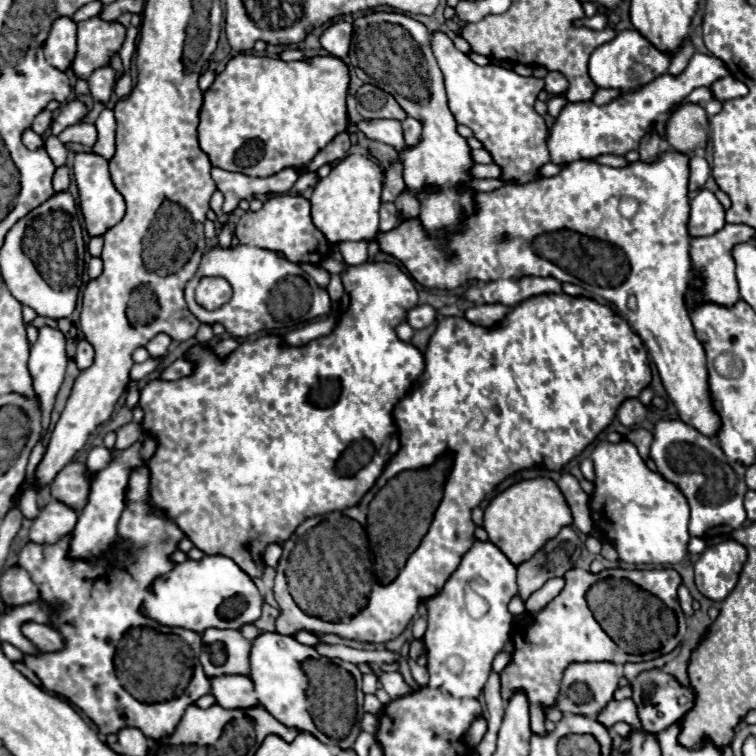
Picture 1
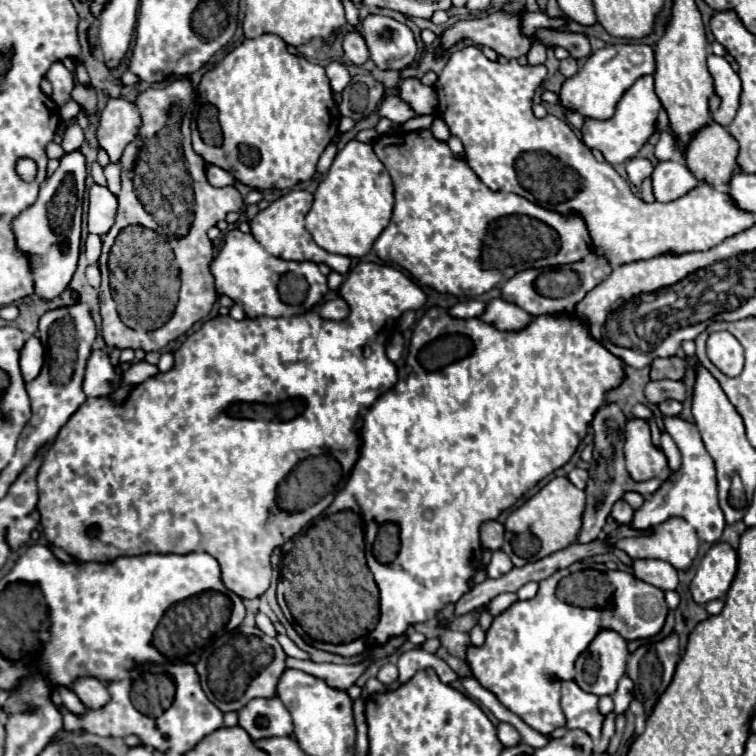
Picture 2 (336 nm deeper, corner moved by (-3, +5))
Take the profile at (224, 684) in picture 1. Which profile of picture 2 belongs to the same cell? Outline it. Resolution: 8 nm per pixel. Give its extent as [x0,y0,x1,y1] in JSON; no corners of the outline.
[239,699,293,741]

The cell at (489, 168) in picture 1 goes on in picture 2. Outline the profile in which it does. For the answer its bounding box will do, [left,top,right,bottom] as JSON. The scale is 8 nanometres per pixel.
[401,77,437,115]

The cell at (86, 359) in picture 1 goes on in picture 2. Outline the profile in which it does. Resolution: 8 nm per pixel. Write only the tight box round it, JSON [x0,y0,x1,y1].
[83,351,121,397]

